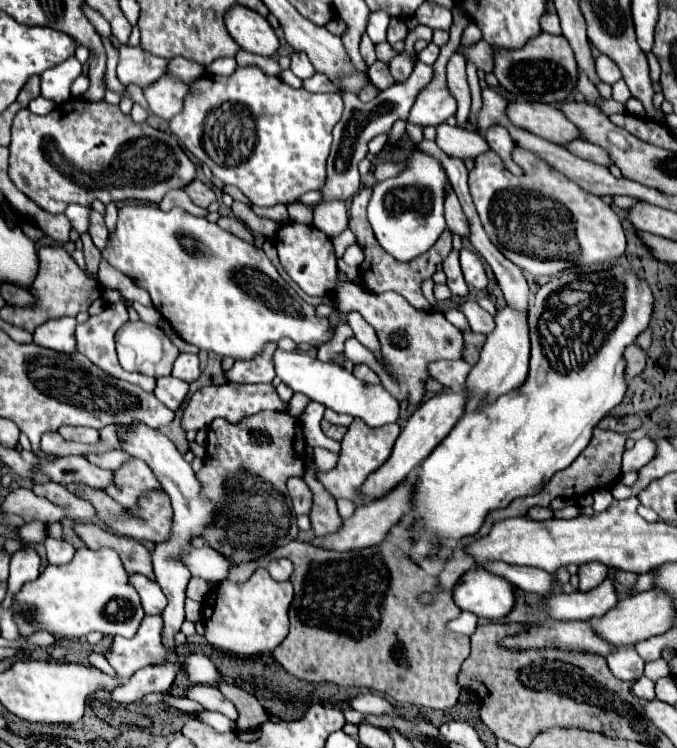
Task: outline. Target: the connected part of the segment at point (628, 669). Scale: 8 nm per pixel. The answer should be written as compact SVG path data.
M617 648L607 656L607 666L615 678L633 680L643 674L645 662L639 658L635 648Z

